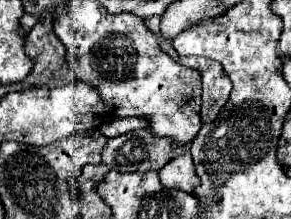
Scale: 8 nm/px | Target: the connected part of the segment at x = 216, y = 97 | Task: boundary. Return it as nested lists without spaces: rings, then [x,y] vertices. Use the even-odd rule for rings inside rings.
[[[176,56],[176,62],[182,62],[184,66],[196,68],[202,74],[204,92],[202,92],[200,116],[202,116],[202,122],[206,122],[206,124],[214,122],[230,98],[230,90],[232,90],[230,78],[226,76],[226,72],[222,70],[222,66],[218,62],[208,60],[208,58]]]

